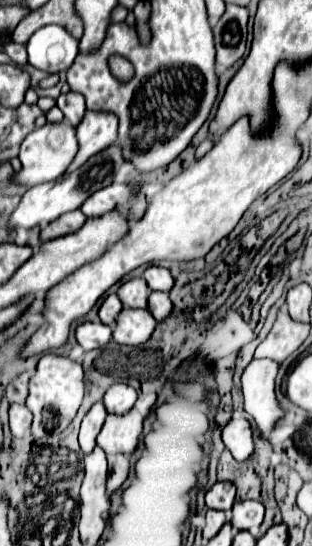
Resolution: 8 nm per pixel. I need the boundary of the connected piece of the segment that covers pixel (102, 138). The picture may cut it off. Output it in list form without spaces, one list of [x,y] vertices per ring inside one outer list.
[[[86,111],[82,123],[76,127],[80,149],[70,163],[68,171],[74,171],[74,163],[86,163],[92,155],[116,143],[118,117],[108,111]]]

